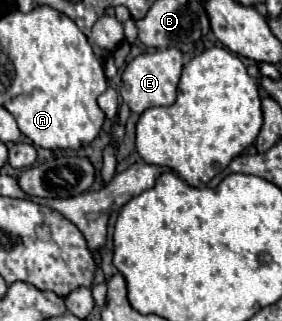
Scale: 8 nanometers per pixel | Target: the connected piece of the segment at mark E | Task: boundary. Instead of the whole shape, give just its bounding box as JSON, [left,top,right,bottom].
[120,47,182,113]

